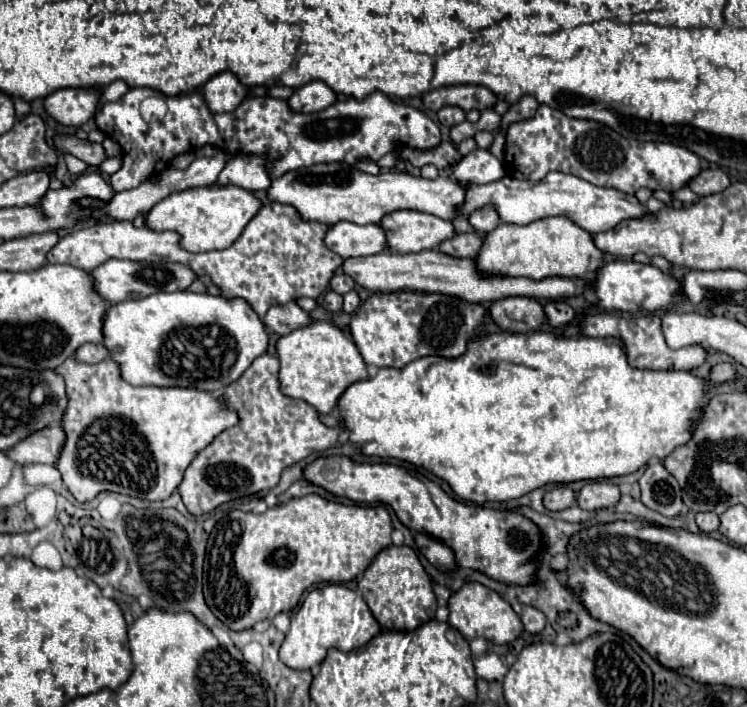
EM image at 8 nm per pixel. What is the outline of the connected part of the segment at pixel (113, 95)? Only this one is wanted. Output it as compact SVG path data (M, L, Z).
M113 81L111 85L107 85L105 89L103 89L103 93L101 93L101 103L99 105L103 105L103 103L107 103L107 101L117 101L123 93L127 93L127 83L125 81Z

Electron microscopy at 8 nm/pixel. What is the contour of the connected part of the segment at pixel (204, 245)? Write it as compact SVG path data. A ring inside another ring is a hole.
M207 185L207 187L195 187L185 189L181 193L173 193L167 199L159 201L147 215L145 215L145 227L155 231L175 231L179 233L179 245L191 253L207 251L207 249L227 249L239 237L243 231L243 225L255 217L255 213L261 209L261 201L253 197L249 191L239 189L237 185Z

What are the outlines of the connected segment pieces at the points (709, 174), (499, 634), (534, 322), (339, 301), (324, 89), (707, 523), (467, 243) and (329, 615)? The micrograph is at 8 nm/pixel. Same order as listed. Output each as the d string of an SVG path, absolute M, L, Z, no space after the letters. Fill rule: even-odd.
M711 167L711 169L701 171L693 179L689 183L689 189L693 193L697 193L699 197L705 197L705 195L711 195L711 193L721 193L723 189L727 189L727 185L729 185L729 177L719 167Z
M465 583L459 591L455 591L449 601L447 601L447 609L449 609L449 619L447 623L455 629L459 629L459 633L467 639L473 641L477 637L483 637L487 641L493 643L511 643L519 637L519 633L523 631L521 619L519 615L511 609L511 605L501 599L495 591L487 589L481 583Z
M505 297L489 307L493 321L511 333L533 333L545 323L545 313L539 301L531 297Z
M327 291L325 297L323 297L323 307L331 313L337 313L341 311L341 305L343 305L343 295L335 293L335 291Z
M311 81L299 87L291 95L289 105L291 109L301 111L301 113L313 113L313 111L325 109L327 105L333 105L335 101L337 101L337 93L331 87L323 85L323 81Z
M697 513L695 521L703 533L711 533L719 529L719 517L715 513Z
M455 233L451 239L439 245L439 251L451 257L469 257L473 259L481 247L481 237L477 233Z
M321 585L305 597L303 605L291 617L291 629L279 649L279 659L291 669L311 669L319 665L327 649L335 647L341 651L353 651L363 647L381 631L379 623L373 619L363 597L343 585Z

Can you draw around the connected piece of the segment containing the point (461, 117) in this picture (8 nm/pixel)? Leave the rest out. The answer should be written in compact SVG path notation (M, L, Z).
M443 107L443 109L437 111L437 119L439 119L441 125L453 127L453 125L465 121L465 111L459 109L459 107Z

